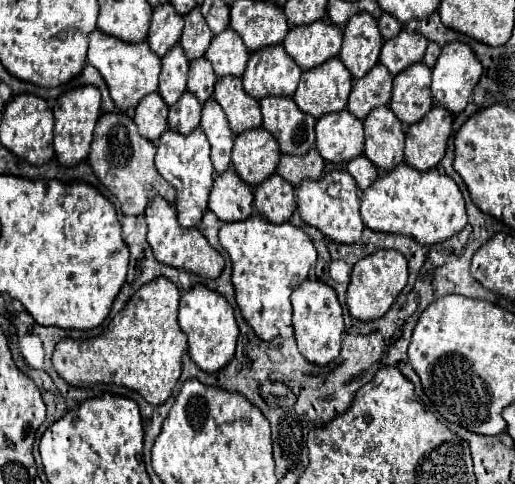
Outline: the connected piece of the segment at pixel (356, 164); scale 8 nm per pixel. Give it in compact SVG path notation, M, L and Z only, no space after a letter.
M359 155L359 157L351 159L347 163L347 171L351 173L351 177L355 179L355 183L357 183L357 187L361 191L365 191L367 187L371 187L373 181L379 177L379 171L375 169L375 165L365 155Z

